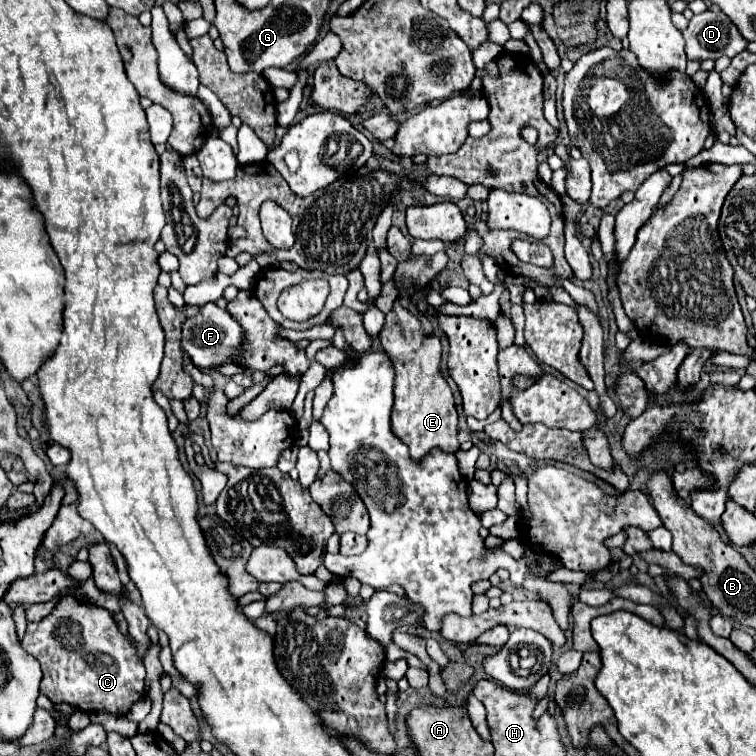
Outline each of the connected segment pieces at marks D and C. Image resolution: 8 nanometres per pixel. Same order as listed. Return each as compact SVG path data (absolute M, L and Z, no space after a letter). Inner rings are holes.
M706 9L694 15L684 31L684 39L688 59L696 61L718 59L722 55L732 59L748 45L736 25L720 9Z
M66 597L66 601L60 601L56 609L40 623L28 623L22 647L42 665L44 679L40 683L40 693L52 699L52 703L68 703L74 709L86 713L106 711L112 715L126 715L130 707L144 697L144 665L138 659L134 647L118 631L112 615L102 607Z

